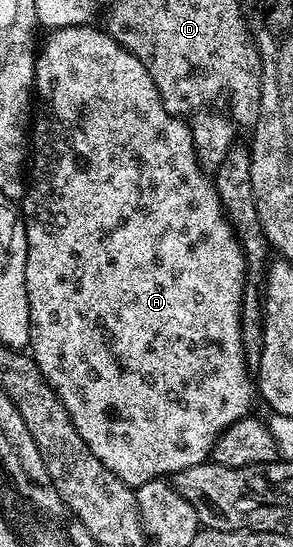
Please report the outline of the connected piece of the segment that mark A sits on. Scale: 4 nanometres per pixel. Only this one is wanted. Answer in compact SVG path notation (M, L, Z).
M84 22L84 23L81 23L81 24L78 24L78 25L77 25L77 26L65 26L65 27L64 27L64 28L57 28L57 29L54 29L54 30L51 30L51 31L48 31L48 32L47 32L47 33L46 33L46 35L47 35L47 41L45 41L45 42L44 42L44 44L43 44L43 41L42 41L42 44L41 44L41 47L40 47L40 48L39 48L39 49L38 49L38 52L37 52L37 55L36 55L36 57L35 57L35 86L34 86L34 89L33 89L33 92L34 92L34 95L35 95L35 96L36 96L36 97L37 97L37 115L36 115L36 116L35 116L35 117L34 117L34 120L33 120L33 160L34 160L34 156L35 156L35 189L33 189L33 190L32 190L32 192L31 192L31 189L30 189L30 192L29 192L29 200L30 200L30 196L31 196L31 200L32 200L32 204L31 204L31 205L29 205L29 206L28 206L28 208L27 208L27 209L26 209L26 208L25 208L25 207L24 207L24 208L23 208L23 209L22 209L22 212L21 212L21 215L22 215L22 217L23 217L23 219L24 219L24 221L25 221L25 223L26 223L26 226L27 226L27 257L26 257L26 258L25 258L25 290L26 290L26 291L27 291L27 297L28 297L28 298L29 298L29 338L30 338L30 339L31 339L31 342L30 342L30 345L29 345L29 355L30 355L30 357L31 357L31 359L32 359L32 360L35 360L35 361L36 361L36 362L37 362L37 366L38 366L38 367L39 367L39 369L40 369L40 370L41 370L41 374L42 374L42 375L43 375L43 376L44 376L44 378L45 378L45 379L47 379L47 381L48 381L48 382L49 382L49 386L53 386L53 390L54 390L54 391L55 391L55 392L56 392L56 393L57 393L57 394L58 394L58 396L59 396L59 397L60 397L60 398L61 398L61 402L62 402L62 403L63 403L63 405L64 405L64 406L65 406L65 410L66 410L66 411L67 411L67 413L68 413L68 414L69 414L69 418L70 418L70 419L71 419L71 421L72 421L72 422L73 422L73 426L74 426L74 427L75 427L75 429L76 429L76 430L77 430L77 434L81 434L81 438L82 438L82 439L83 439L83 441L84 441L84 442L85 442L85 446L89 446L89 450L90 450L90 451L91 451L91 452L92 452L92 453L93 453L93 455L95 455L95 456L96 456L96 457L97 457L97 459L99 459L99 460L100 460L100 462L102 462L102 464L103 464L103 465L104 465L104 466L106 466L106 468L108 468L108 470L110 470L110 472L111 472L111 473L112 473L112 474L113 474L113 475L114 475L114 476L116 476L116 477L117 477L117 478L121 478L121 482L125 482L125 483L126 483L126 484L129 484L129 485L131 485L131 487L132 487L132 488L134 488L134 489L136 489L136 488L140 488L140 486L141 486L141 485L143 485L143 484L144 484L144 483L145 483L145 482L149 482L149 481L150 481L150 480L158 480L158 479L160 479L160 478L167 478L167 477L170 477L170 476L171 476L171 475L172 475L172 474L174 474L174 473L177 473L177 472L180 472L180 471L181 471L181 470L185 470L185 469L186 469L186 468L188 468L188 467L189 467L189 466L197 466L197 465L198 465L198 464L202 464L202 463L204 463L204 461L206 461L206 460L207 460L207 459L208 459L208 457L210 457L210 454L211 454L211 447L213 447L213 445L214 445L214 444L215 444L215 443L216 443L216 442L217 442L217 438L218 438L218 437L219 437L219 435L221 435L221 433L222 433L222 432L223 432L223 431L225 431L225 430L226 430L226 428L228 428L228 427L229 427L229 426L233 426L233 422L237 422L237 421L238 421L238 420L240 420L240 418L242 418L242 417L243 417L243 416L246 416L246 415L248 415L248 413L250 413L250 412L251 412L251 411L252 411L252 409L251 409L251 399L253 399L253 398L254 398L254 399L256 399L256 396L257 396L257 392L256 392L256 389L255 389L255 388L254 388L254 387L253 387L253 376L252 376L252 373L251 373L251 376L250 376L250 374L249 374L249 373L247 373L247 371L249 371L249 365L248 365L248 363L247 363L247 358L246 358L246 356L244 356L244 354L243 354L243 339L242 339L242 338L241 338L241 310L242 310L242 309L243 309L243 287L244 287L244 285L246 285L246 284L247 284L247 283L248 283L248 280L247 280L247 260L246 260L246 259L244 259L244 257L243 257L243 247L241 247L241 246L240 246L240 244L239 244L239 240L238 240L238 238L236 238L236 236L235 236L235 232L234 232L234 231L233 231L233 229L232 229L232 228L231 228L231 223L230 223L230 222L228 222L228 220L227 220L227 215L225 215L225 213L224 213L224 212L223 212L223 203L222 203L222 202L220 202L220 201L219 201L219 190L218 190L218 188L216 188L216 187L215 187L215 185L214 185L214 183L213 183L213 180L212 180L212 177L211 177L211 176L210 176L210 175L208 175L208 173L206 173L206 172L204 172L204 170L203 170L203 168L202 168L202 167L201 167L201 166L200 166L200 165L199 165L199 160L198 160L198 159L197 159L197 157L195 157L195 140L194 140L194 139L193 139L193 137L191 137L191 130L192 130L192 125L191 125L191 124L190 124L190 123L188 123L188 121L187 121L187 120L186 120L186 119L183 119L183 118L180 118L180 117L177 117L177 116L175 116L175 115L174 115L174 114L173 114L173 113L171 113L171 112L170 112L170 111L169 111L169 110L165 110L165 106L164 106L164 105L163 105L163 103L162 103L162 102L161 102L161 94L160 94L160 93L159 93L159 91L158 91L158 90L157 90L157 86L156 86L156 85L155 85L155 83L154 83L154 82L153 82L153 78L151 78L151 77L150 77L150 74L149 74L149 70L147 70L147 69L146 69L146 68L145 68L145 66L144 66L144 65L143 65L143 64L142 64L142 62L140 62L140 61L139 61L139 60L138 60L138 59L137 59L137 58L136 58L136 57L135 57L135 56L134 56L134 54L133 54L133 53L131 53L131 52L130 52L130 51L129 51L129 50L127 50L127 49L125 49L125 48L123 48L123 47L122 47L122 45L120 45L120 44L119 44L119 43L118 43L118 41L116 41L116 40L115 40L115 39L114 39L114 37L112 37L112 36L111 36L111 35L110 35L110 33L108 33L108 32L107 32L107 31L106 31L106 30L104 30L104 29L103 29L103 28L102 28L102 27L99 27L99 28L94 28L94 26L93 26L93 25L94 25L94 23L91 23L91 22Z

